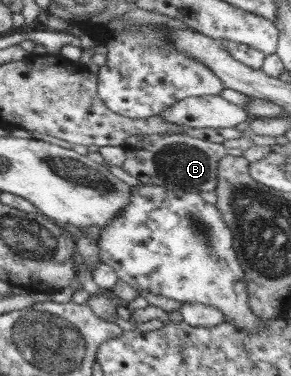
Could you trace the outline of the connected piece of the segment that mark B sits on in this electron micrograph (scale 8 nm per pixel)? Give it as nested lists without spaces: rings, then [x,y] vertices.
[[[136,135],[123,144],[125,161],[122,169],[142,184],[156,185],[185,193],[217,192],[217,170],[220,159],[227,155],[222,144],[186,135]]]

